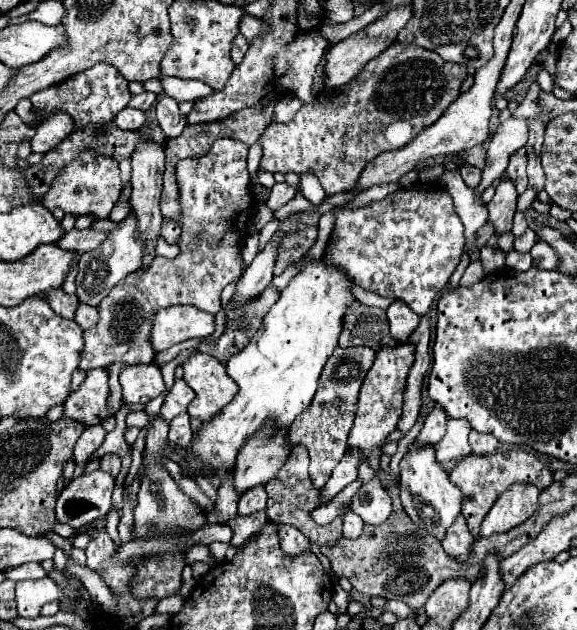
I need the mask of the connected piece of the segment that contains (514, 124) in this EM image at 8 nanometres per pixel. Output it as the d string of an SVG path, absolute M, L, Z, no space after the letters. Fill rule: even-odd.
M507 119L503 121L497 131L493 133L489 147L487 147L487 159L485 167L481 171L481 183L473 189L475 197L481 199L483 191L503 175L509 157L519 151L527 143L527 121L523 119Z

